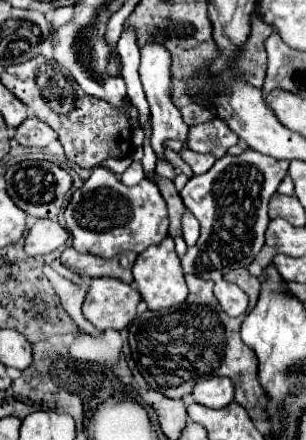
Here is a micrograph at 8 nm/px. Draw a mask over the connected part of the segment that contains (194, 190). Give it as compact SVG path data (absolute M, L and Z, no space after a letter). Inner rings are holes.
M247 148L241 156L225 156L223 160L217 160L209 172L193 176L185 184L181 198L199 220L201 236L197 244L187 248L185 256L181 258L183 272L219 270L223 266L221 250L229 250L229 270L243 266L241 256L245 256L245 266L249 266L265 242L265 230L269 224L267 204L269 198L277 192L281 180L287 176L287 168L287 160L277 160ZM233 234L245 234L245 254L241 254L237 238Z

